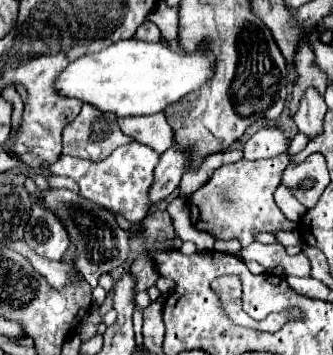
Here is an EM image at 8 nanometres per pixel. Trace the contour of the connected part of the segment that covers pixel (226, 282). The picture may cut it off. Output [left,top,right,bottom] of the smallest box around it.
[212,276,253,327]

